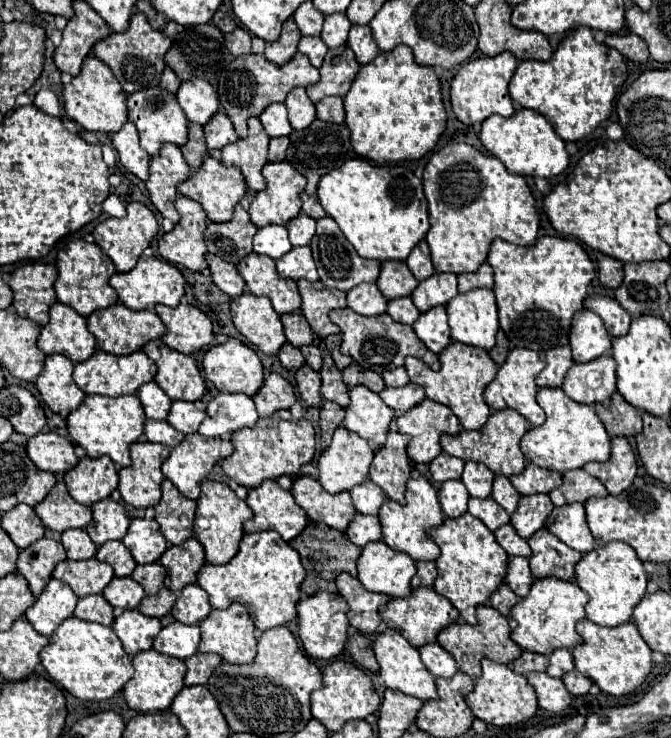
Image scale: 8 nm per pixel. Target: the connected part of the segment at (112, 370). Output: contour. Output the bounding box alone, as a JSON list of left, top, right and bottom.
[74,351,156,397]

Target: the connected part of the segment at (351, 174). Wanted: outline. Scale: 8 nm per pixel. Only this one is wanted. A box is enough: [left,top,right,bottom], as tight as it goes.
[318,159,428,261]

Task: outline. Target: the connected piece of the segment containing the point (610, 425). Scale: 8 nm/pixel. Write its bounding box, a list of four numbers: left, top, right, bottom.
[594,393,642,437]

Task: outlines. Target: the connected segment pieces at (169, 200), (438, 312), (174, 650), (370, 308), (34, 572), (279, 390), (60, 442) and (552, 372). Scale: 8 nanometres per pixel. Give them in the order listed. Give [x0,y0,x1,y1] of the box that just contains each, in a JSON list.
[[146,143,190,223],[412,307,452,355],[154,621,200,659],[348,283,388,317],[18,539,66,597],[254,373,296,417],[26,433,80,473],[536,347,574,387]]

